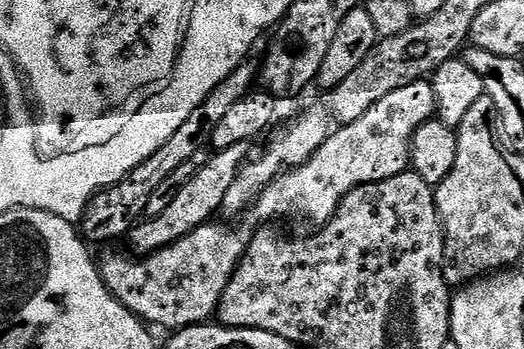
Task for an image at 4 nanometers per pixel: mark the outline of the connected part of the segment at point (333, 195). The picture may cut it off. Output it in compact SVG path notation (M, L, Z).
M419 79L410 85L402 85L402 89L394 89L394 93L382 97L382 101L378 101L378 105L372 106L362 117L358 117L358 121L337 126L329 134L322 149L318 149L310 157L310 161L298 165L292 171L283 171L278 178L270 181L264 192L253 199L252 206L243 218L236 221L241 223L236 223L233 227L223 227L220 221L203 223L198 229L151 255L129 257L130 259L124 255L108 255L104 260L99 260L98 270L104 287L130 314L153 328L183 329L207 324L215 316L230 277L236 272L240 258L246 253L252 236L261 225L276 221L272 219L305 219L308 223L316 223L312 225L328 223L346 193L358 189L358 185L386 181L409 170L414 133L422 125L433 122L435 114L434 89L428 79Z

